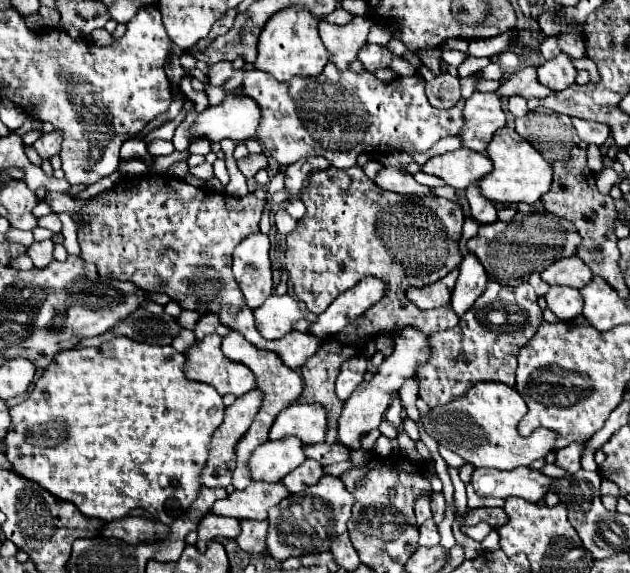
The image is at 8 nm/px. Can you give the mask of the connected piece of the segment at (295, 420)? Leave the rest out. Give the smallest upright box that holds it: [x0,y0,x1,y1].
[269,404,327,446]

